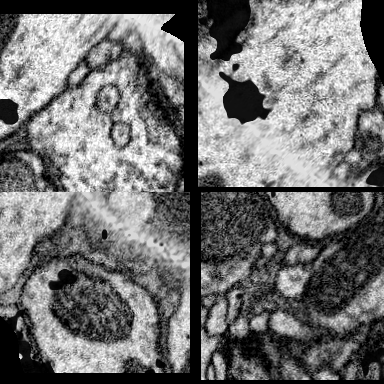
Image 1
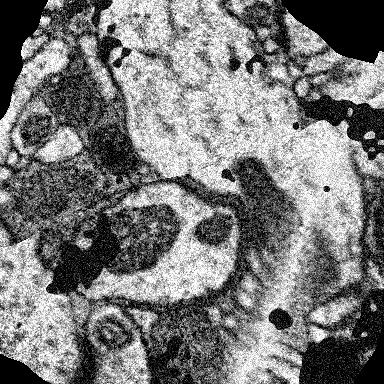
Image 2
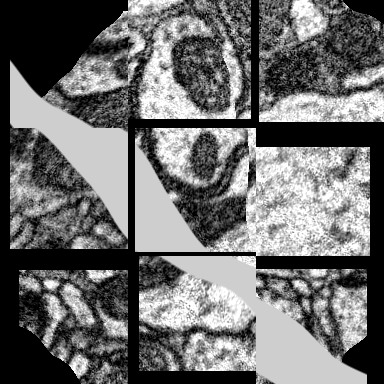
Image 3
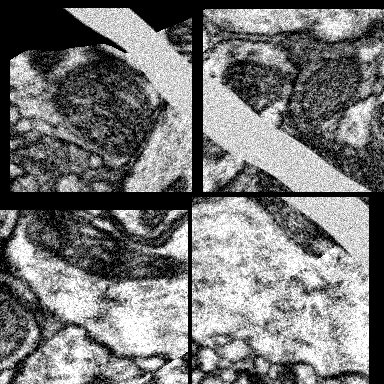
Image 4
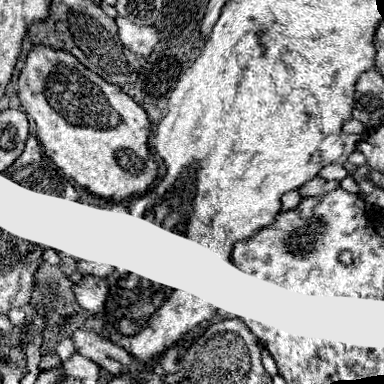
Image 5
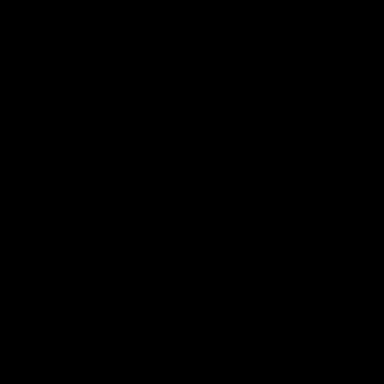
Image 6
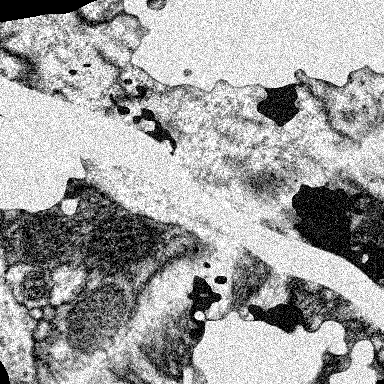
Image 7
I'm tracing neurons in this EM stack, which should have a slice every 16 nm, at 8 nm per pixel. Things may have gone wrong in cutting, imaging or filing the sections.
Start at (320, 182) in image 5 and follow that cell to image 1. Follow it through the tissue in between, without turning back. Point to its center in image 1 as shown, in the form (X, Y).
(104, 53)

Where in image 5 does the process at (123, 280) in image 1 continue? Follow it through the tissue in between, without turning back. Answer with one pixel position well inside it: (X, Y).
(95, 128)

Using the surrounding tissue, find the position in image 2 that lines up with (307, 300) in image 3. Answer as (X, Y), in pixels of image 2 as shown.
(315, 78)

